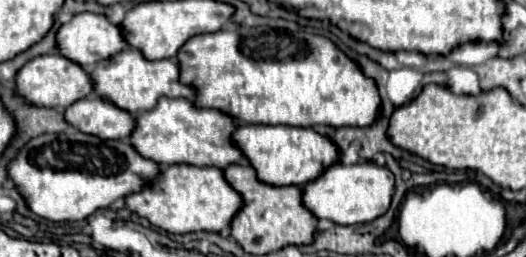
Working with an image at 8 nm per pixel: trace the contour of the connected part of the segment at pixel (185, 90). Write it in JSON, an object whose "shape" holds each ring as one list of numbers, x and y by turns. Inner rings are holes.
{"shape":[[128,47,120,51,118,55,100,61,92,69,96,93,118,105,120,109,130,111,132,115,146,113,158,105,158,97,186,97,192,99,196,97,196,87,186,85,180,81,180,65,176,59,160,59,160,61,150,61,142,55,142,51]]}

